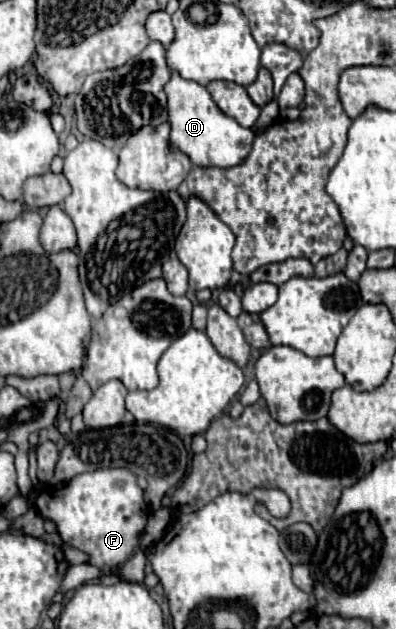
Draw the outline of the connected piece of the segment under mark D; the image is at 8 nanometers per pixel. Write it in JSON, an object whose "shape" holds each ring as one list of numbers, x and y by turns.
{"shape":[[174,70,170,80,164,86,164,92,168,96,168,116,172,126,170,140,182,152,186,152,196,166,230,168,234,164,240,164,246,158,246,152,250,152,254,142,254,132,250,128,240,126,234,118,226,116,202,84,184,80]]}

